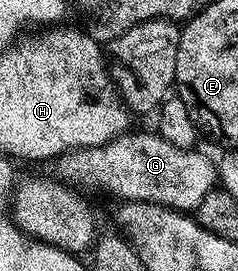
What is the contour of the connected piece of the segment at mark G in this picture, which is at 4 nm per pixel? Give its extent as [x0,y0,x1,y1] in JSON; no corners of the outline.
[56,131,219,211]

